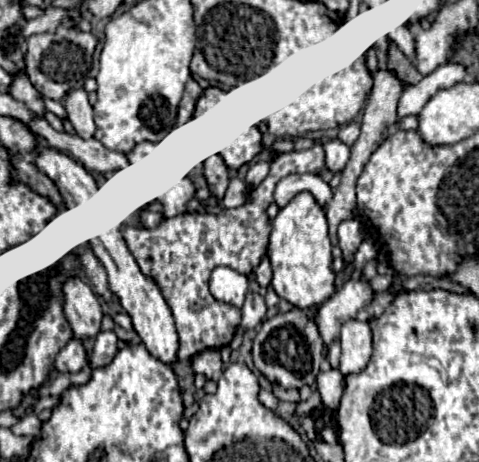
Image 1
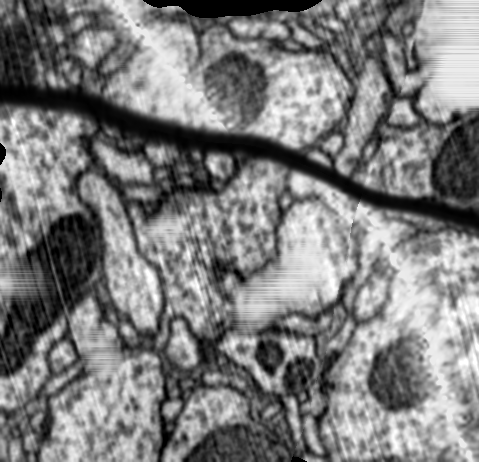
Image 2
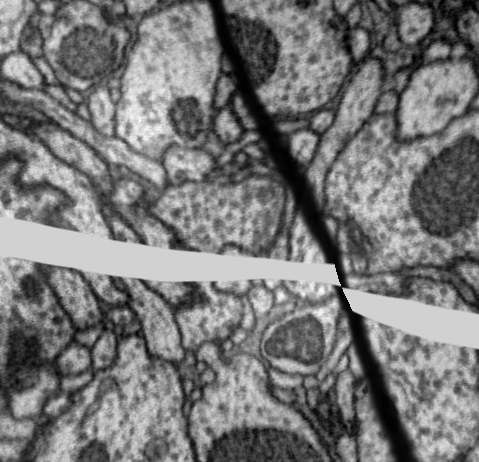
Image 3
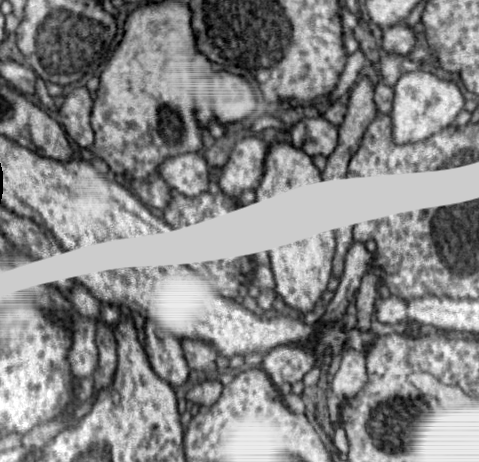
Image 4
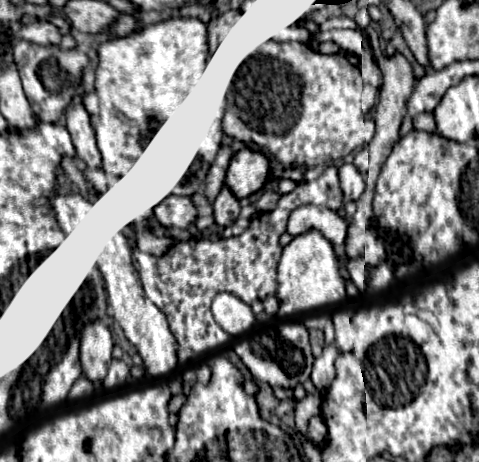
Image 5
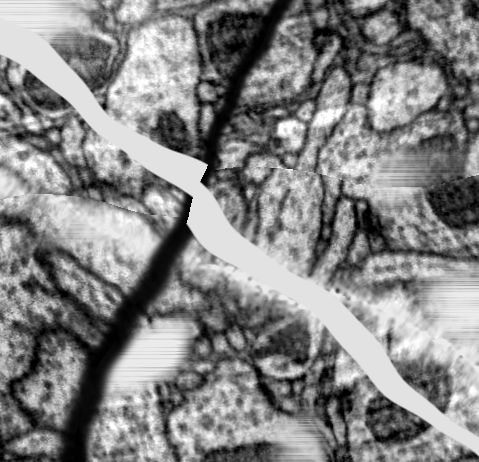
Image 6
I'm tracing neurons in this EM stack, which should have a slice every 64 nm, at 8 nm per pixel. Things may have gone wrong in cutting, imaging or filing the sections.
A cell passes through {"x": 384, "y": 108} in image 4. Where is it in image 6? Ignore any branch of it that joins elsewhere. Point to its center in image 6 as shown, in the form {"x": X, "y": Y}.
{"x": 360, "y": 91}

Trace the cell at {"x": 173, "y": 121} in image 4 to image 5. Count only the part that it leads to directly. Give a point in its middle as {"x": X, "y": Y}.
{"x": 152, "y": 82}

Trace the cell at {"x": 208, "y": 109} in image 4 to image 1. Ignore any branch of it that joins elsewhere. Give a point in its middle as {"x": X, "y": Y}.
{"x": 217, "y": 173}

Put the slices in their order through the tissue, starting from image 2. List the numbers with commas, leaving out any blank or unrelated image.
2, 5, 1, 3, 6, 4

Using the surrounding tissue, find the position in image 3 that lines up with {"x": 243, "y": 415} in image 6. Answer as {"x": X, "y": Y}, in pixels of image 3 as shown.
{"x": 257, "y": 405}

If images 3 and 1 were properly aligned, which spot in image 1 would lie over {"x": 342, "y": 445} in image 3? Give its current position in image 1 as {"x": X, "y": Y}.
{"x": 335, "y": 454}

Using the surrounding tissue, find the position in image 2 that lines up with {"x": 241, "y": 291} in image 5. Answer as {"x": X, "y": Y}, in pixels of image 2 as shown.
{"x": 240, "y": 256}

